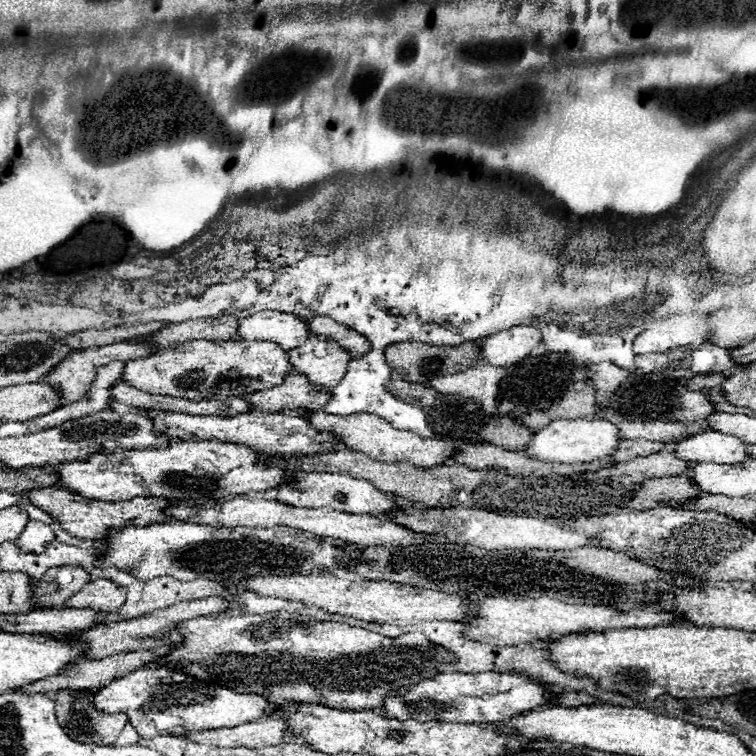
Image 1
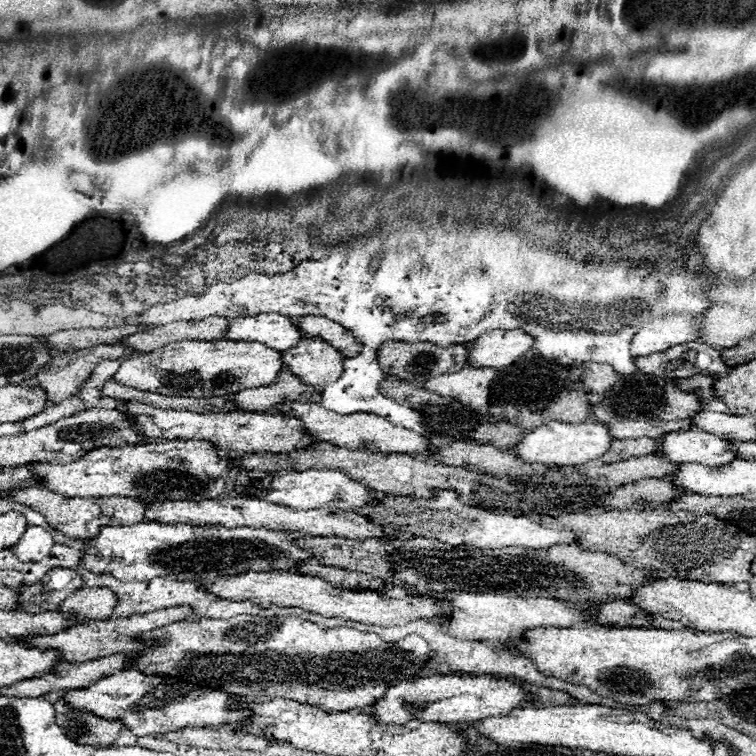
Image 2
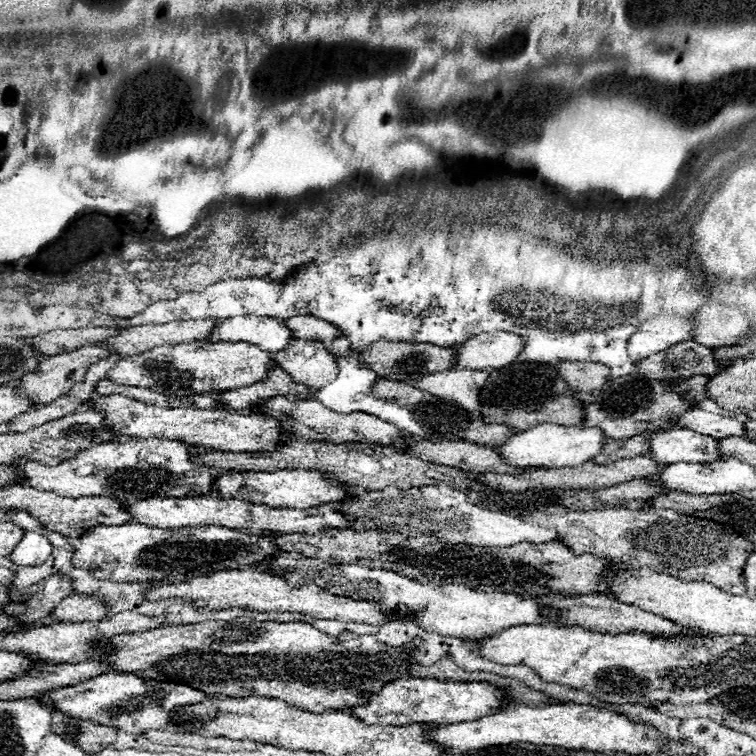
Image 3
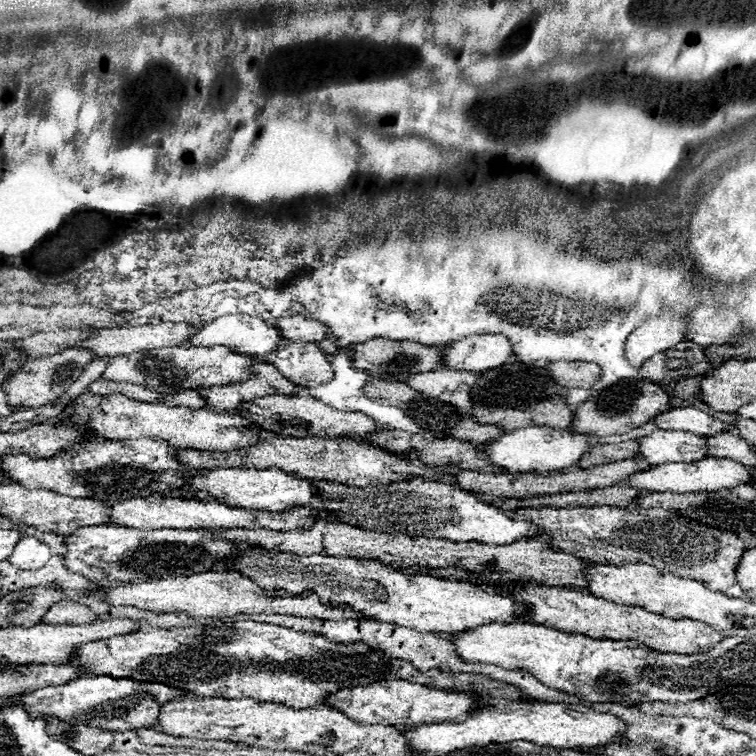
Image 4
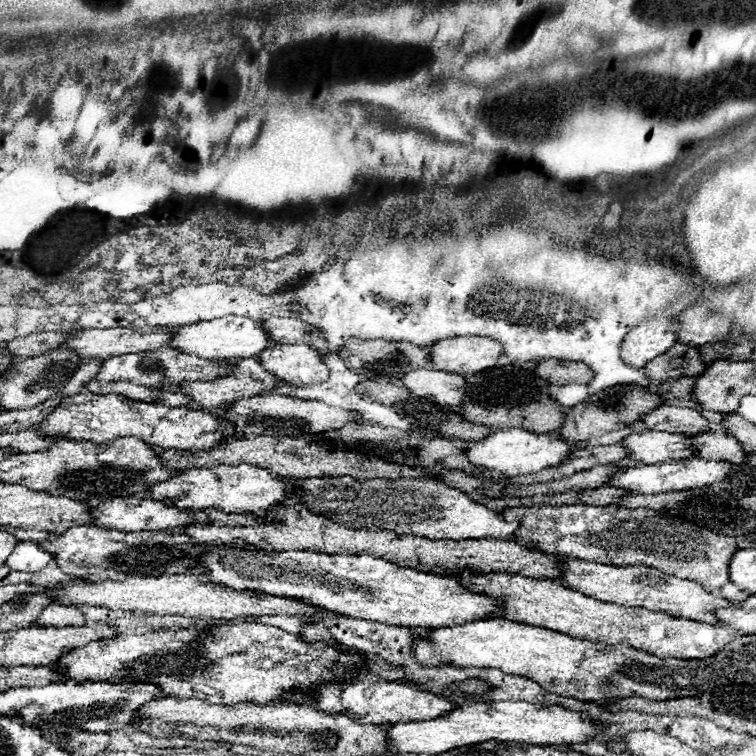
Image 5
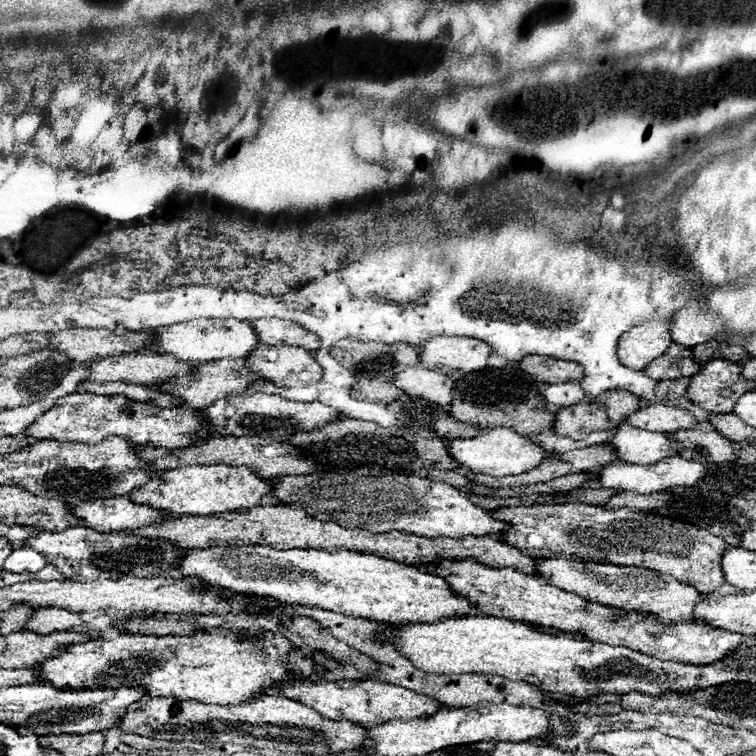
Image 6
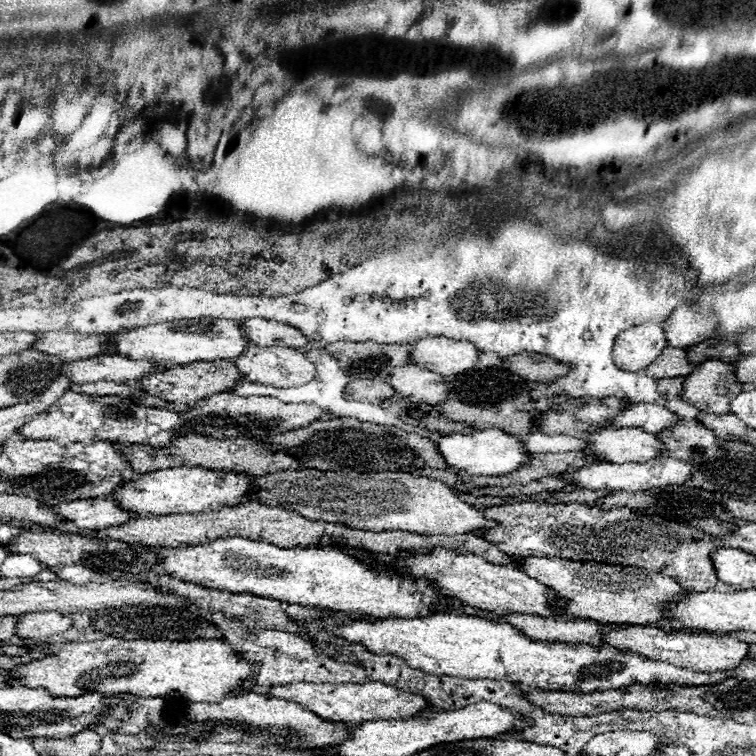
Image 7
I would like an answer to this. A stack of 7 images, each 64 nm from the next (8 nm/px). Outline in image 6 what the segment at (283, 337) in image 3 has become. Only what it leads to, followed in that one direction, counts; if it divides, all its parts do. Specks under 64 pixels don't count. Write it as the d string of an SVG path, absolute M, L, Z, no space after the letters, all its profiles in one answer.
M198 318L192 322L180 322L158 328L150 344L150 350L156 354L174 354L176 360L184 362L210 362L222 358L246 358L246 354L250 354L254 346L258 346L258 338L250 322L234 318L216 318L216 320Z

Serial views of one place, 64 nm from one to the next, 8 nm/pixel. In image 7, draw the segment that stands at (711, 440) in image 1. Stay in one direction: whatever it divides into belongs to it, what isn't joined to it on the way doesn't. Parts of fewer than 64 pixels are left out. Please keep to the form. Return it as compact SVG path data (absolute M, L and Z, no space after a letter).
M600 428L590 434L586 448L606 462L646 462L664 450L654 434L640 428Z

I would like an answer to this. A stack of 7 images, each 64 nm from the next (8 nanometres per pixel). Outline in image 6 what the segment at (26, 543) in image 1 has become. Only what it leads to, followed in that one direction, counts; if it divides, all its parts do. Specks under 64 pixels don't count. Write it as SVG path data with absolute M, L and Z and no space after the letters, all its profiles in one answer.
M16 548L12 550L12 554L6 558L4 562L4 570L12 572L12 574L34 574L38 570L42 570L48 562L34 550L26 550L26 548Z

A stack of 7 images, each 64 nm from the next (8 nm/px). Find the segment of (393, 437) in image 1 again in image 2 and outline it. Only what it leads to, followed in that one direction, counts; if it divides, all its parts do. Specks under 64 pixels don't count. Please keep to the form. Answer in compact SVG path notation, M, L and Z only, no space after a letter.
M280 402L274 406L278 412L282 412L286 418L298 418L304 424L304 430L318 438L318 440L326 440L326 442L334 442L336 446L366 446L368 450L382 450L382 454L414 454L414 456L422 456L430 444L424 436L414 434L412 430L406 428L398 428L390 422L386 422L384 418L378 418L376 414L366 414L366 412L354 412L354 414L336 414L332 410L326 410L320 404L300 404L300 402Z

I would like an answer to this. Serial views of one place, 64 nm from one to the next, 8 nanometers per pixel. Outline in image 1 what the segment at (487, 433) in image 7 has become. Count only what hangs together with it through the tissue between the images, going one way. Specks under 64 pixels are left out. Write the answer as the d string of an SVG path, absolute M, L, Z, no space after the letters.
M578 418L578 420L554 420L542 430L538 430L526 446L526 454L530 458L538 458L542 462L594 462L604 460L616 450L618 444L618 428L604 418Z

